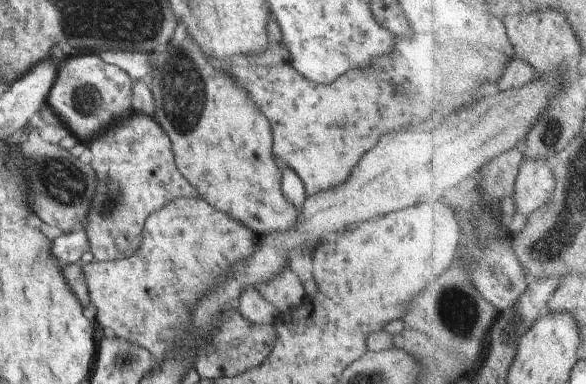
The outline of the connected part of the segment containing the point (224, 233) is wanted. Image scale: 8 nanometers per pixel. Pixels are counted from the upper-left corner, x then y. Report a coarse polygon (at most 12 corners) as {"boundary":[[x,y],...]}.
{"boundary":[[205,198],[81,267],[95,324],[162,362],[259,236]]}

